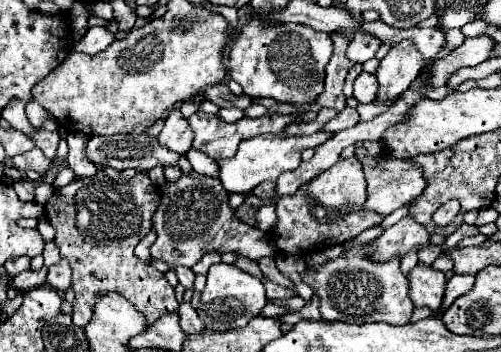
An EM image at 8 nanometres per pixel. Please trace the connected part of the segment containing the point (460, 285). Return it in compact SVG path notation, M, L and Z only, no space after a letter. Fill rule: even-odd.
M451 274L449 276L449 282L447 282L447 288L445 288L445 300L443 300L443 310L451 306L451 302L457 298L457 296L463 296L467 290L471 290L475 282L475 274Z

